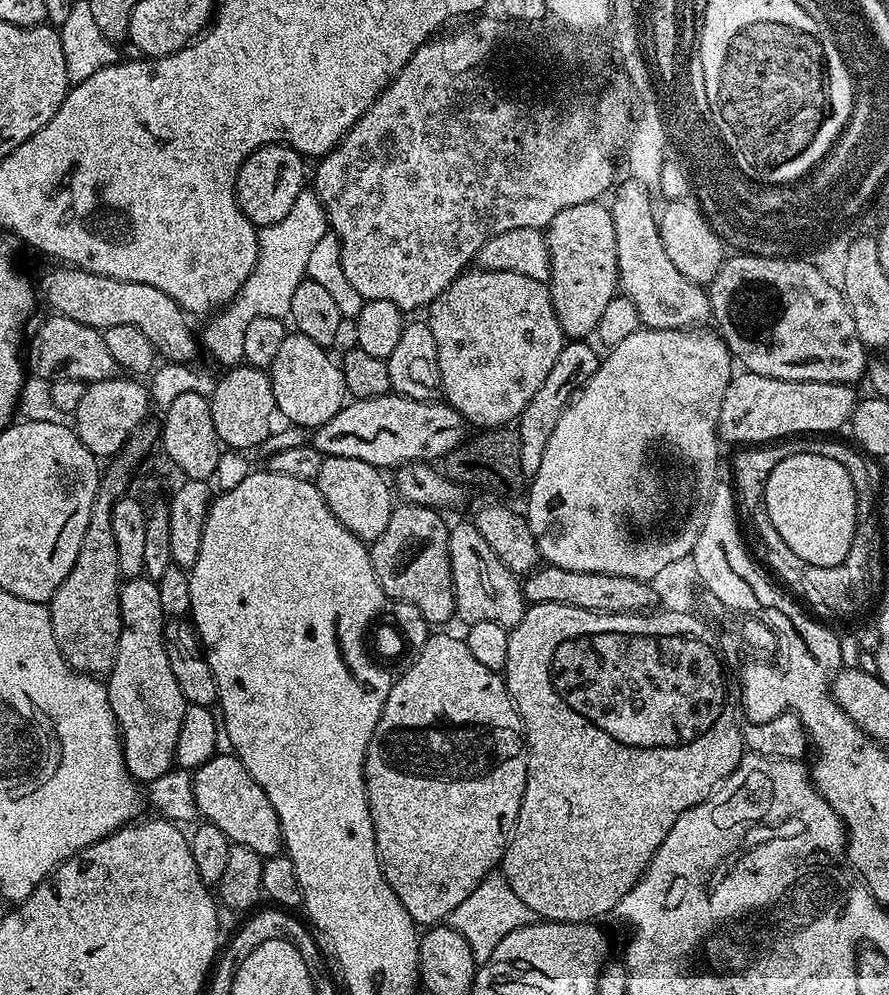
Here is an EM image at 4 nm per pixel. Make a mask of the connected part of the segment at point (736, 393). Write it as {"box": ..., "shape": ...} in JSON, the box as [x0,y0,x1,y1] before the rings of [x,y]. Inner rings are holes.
{"box":[719,370,858,446],"shape":[[[740,370],[733,375],[726,386],[726,394],[722,398],[722,414],[720,415],[719,437],[728,440],[735,446],[763,446],[781,438],[796,438],[801,434],[836,434],[840,427],[847,425],[852,419],[852,411],[858,403],[857,389],[851,384],[835,384],[834,382],[790,382],[778,378],[766,378],[762,374],[754,374]]]}

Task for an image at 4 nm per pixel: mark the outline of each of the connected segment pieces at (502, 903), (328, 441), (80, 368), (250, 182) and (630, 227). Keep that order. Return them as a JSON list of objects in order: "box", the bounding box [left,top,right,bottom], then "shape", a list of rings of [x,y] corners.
[{"box":[447,870,538,962],"shape":[[[493,870],[486,878],[482,878],[482,882],[478,882],[478,886],[474,886],[474,890],[470,890],[470,894],[466,894],[459,906],[454,906],[447,923],[458,930],[458,934],[462,934],[474,958],[483,962],[490,958],[490,954],[494,954],[498,942],[502,942],[506,934],[514,934],[514,930],[537,923],[537,920],[538,917],[530,910],[530,906],[526,906],[526,902],[522,902],[522,898],[510,890],[510,882],[506,882],[503,871]]]},{"box":[310,394,466,470],"shape":[[[389,394],[365,400],[349,399],[344,408],[338,410],[334,418],[330,418],[330,422],[314,429],[310,443],[312,448],[321,452],[323,456],[358,458],[362,462],[370,462],[370,466],[381,470],[395,470],[402,464],[439,461],[450,450],[464,443],[464,428],[466,429],[464,416],[458,414],[458,410],[454,410],[446,402],[411,400],[405,396]]]},{"box":[28,314,120,384],"shape":[[[48,314],[36,328],[30,344],[28,364],[33,372],[46,382],[71,378],[85,384],[94,381],[113,379],[120,370],[119,364],[110,350],[107,349],[104,333],[99,328],[74,322],[74,318],[66,318],[59,314]]]},{"box":[236,142,306,229],"shape":[[[288,142],[283,144],[263,144],[260,148],[254,149],[244,159],[244,165],[236,172],[236,201],[242,210],[242,214],[252,224],[256,225],[257,229],[270,226],[272,223],[281,222],[282,218],[290,213],[299,192],[306,188],[306,182],[304,182],[304,160],[292,148],[295,147]]]},{"box":[610,179,712,330],"shape":[[[631,179],[624,180],[621,184],[619,181],[611,193],[612,200],[610,199],[618,250],[619,287],[635,306],[639,323],[643,327],[674,330],[703,325],[700,323],[704,319],[707,321],[712,314],[712,307],[708,305],[708,293],[701,285],[690,282],[690,278],[682,278],[674,262],[670,262],[670,257],[662,246],[658,216],[654,208],[652,212],[649,185],[643,179]]]}]

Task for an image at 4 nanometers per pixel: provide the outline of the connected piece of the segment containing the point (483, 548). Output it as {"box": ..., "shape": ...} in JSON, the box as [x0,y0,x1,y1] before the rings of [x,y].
{"box":[448,523,526,629],"shape":[[[475,523],[452,524],[448,533],[448,557],[450,558],[450,570],[454,582],[454,598],[456,599],[456,616],[464,619],[465,625],[477,624],[478,622],[498,622],[506,629],[513,629],[518,622],[522,622],[526,601],[524,590],[517,573],[511,572],[509,568],[490,550],[486,538],[476,528]]]}

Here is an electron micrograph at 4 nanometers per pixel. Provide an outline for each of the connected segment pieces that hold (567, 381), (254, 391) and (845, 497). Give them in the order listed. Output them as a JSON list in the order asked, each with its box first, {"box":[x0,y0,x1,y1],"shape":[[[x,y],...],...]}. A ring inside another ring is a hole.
[{"box":[518,340,601,477],"shape":[[[584,340],[565,343],[562,354],[558,354],[558,359],[555,360],[550,374],[546,374],[546,382],[538,386],[534,398],[530,398],[526,410],[522,410],[518,421],[522,446],[522,470],[525,477],[535,476],[538,466],[542,466],[542,454],[546,451],[546,442],[550,442],[550,434],[554,434],[554,426],[558,426],[558,418],[572,403],[588,377],[593,376],[598,370],[601,359],[601,353],[596,353]]]},{"box":[208,363,276,448],"shape":[[[241,363],[229,367],[217,379],[216,389],[212,393],[208,405],[210,418],[214,418],[214,430],[218,434],[221,445],[228,448],[255,448],[274,430],[272,416],[276,412],[272,377],[263,368],[254,368],[250,364]]]},{"box":[762,453,856,566],"shape":[[[810,453],[786,457],[764,483],[762,499],[770,522],[798,558],[814,566],[838,566],[850,553],[856,528],[854,476],[834,458]]]}]

